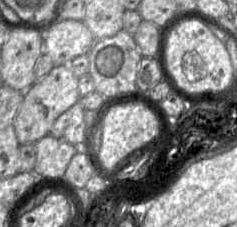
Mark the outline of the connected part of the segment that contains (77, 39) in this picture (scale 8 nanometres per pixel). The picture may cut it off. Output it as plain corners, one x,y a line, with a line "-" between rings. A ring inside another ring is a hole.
61,19
49,27
43,35
43,52
48,54
54,66
68,65
75,57
88,54
95,38
83,20

